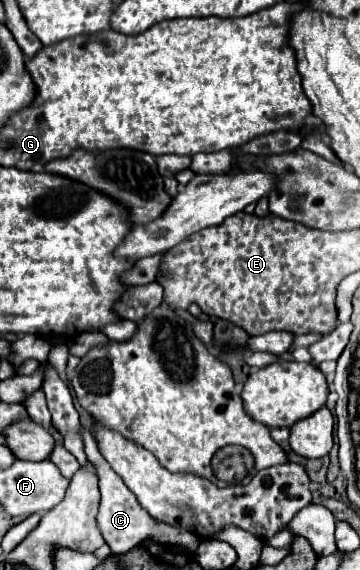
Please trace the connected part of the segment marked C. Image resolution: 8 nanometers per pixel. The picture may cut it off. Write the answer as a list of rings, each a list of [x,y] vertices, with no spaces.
[[[81,426],[81,431],[87,459],[96,465],[99,480],[101,500],[96,525],[100,527],[100,533],[104,535],[104,541],[112,549],[112,553],[126,553],[126,551],[130,551],[132,547],[136,547],[138,543],[142,543],[148,537],[158,539],[160,543],[166,543],[166,545],[182,545],[182,547],[186,547],[186,549],[190,549],[194,553],[194,549],[200,545],[200,539],[196,535],[192,535],[190,531],[170,527],[170,525],[164,525],[164,523],[158,523],[156,519],[152,519],[148,515],[148,511],[144,511],[138,505],[134,493],[124,485],[122,478],[113,471],[109,463],[103,458],[91,434],[83,426]]]

